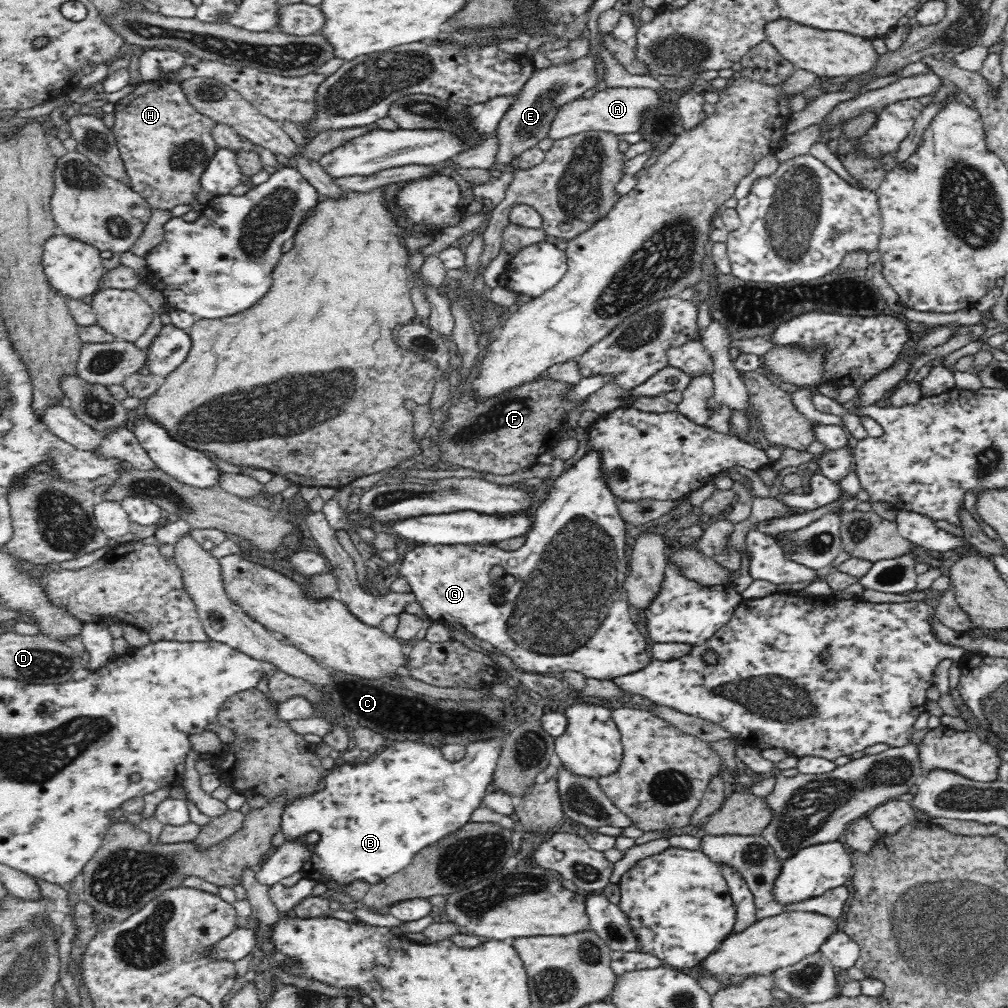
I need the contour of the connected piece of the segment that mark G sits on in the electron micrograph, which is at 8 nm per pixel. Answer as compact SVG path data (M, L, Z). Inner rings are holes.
M590 448L572 468L554 478L551 481L553 489L537 508L532 528L528 528L526 540L518 550L507 551L483 543L419 544L405 554L397 573L409 582L411 592L428 618L457 626L469 636L492 644L526 672L546 675L571 670L582 673L586 678L608 680L641 671L653 657L646 652L646 638L632 623L628 613L625 580L629 575L629 564L626 559L625 521L603 472L599 450ZM494 566L504 570L503 577L490 578L490 570ZM596 582L608 582L608 590L600 592Z

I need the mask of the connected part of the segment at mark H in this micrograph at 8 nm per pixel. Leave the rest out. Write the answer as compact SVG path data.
M164 79L142 82L131 94L115 102L113 114L115 123L110 130L114 133L131 189L140 194L152 210L171 212L175 206L198 203L196 194L202 190L202 173L218 148L211 133L212 126L217 122L200 114L190 105L180 83Z

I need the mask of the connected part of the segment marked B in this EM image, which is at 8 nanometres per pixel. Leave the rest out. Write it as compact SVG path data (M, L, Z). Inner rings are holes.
M402 740L388 745L370 764L366 761L335 765L326 773L316 792L296 796L285 806L281 816L280 832L285 840L296 841L310 849L308 860L300 870L304 878L322 883L334 880L345 885L354 881L376 884L410 864L425 846L458 832L471 822L472 812L482 806L488 785L493 782L503 741L474 742L466 747L466 758L448 763L440 747ZM308 833L318 835L316 844L305 842Z

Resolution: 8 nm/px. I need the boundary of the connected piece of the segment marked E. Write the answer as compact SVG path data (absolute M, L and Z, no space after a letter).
M587 55L575 61L552 64L548 68L535 70L530 80L526 82L522 90L515 96L497 126L497 137L500 148L496 155L496 163L508 169L509 163L516 156L528 148L535 147L540 140L549 136L553 118L558 114L558 109L574 99L582 97L582 94L590 88L594 88L598 82L596 64Z

